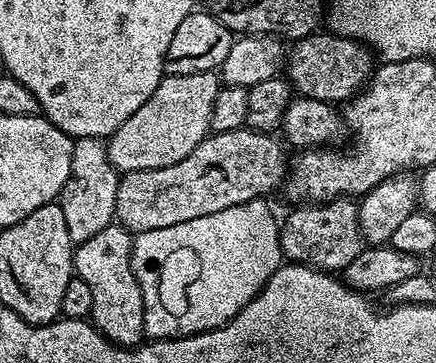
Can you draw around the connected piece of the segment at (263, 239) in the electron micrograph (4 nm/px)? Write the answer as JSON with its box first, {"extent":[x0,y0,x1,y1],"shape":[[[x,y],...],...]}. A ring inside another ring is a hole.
{"extent":[132,198,284,340],"shape":[[[259,198],[240,206],[228,206],[228,210],[219,210],[217,214],[204,214],[204,218],[192,218],[192,222],[176,222],[176,226],[164,226],[164,230],[148,230],[134,236],[132,270],[136,274],[136,282],[144,298],[144,326],[146,336],[150,340],[179,340],[185,336],[195,336],[198,332],[211,332],[212,329],[224,326],[229,320],[236,318],[236,314],[240,314],[240,310],[244,310],[244,306],[248,306],[248,302],[254,300],[258,291],[272,278],[274,271],[281,268],[284,263],[278,233],[280,220],[270,213],[270,208],[266,204],[269,203]]]}

